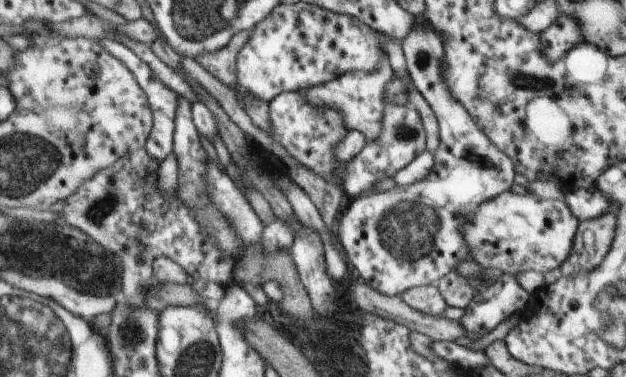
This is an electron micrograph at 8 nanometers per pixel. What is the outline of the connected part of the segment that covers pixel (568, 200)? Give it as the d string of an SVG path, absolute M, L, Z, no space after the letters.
M595 186L587 189L570 189L564 195L563 201L572 214L582 220L596 218L603 212L607 212L610 202L608 197Z

